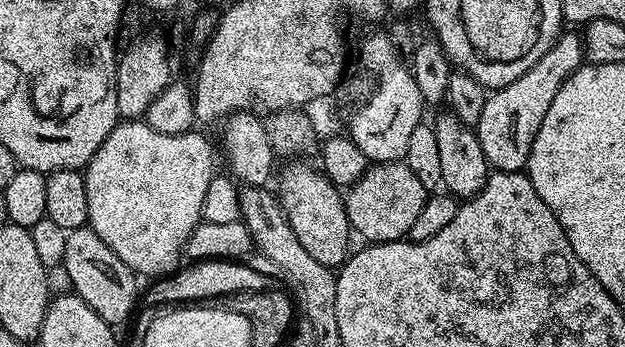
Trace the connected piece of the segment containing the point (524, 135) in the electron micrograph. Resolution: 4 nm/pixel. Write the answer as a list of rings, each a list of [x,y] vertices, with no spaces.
[[[562,32],[556,43],[515,83],[507,83],[507,87],[494,89],[483,103],[483,112],[479,115],[479,123],[475,132],[479,139],[479,147],[483,147],[483,155],[487,159],[490,170],[499,173],[519,173],[529,164],[531,147],[535,143],[535,135],[539,131],[551,102],[559,95],[559,87],[585,61],[585,43],[580,32]]]

